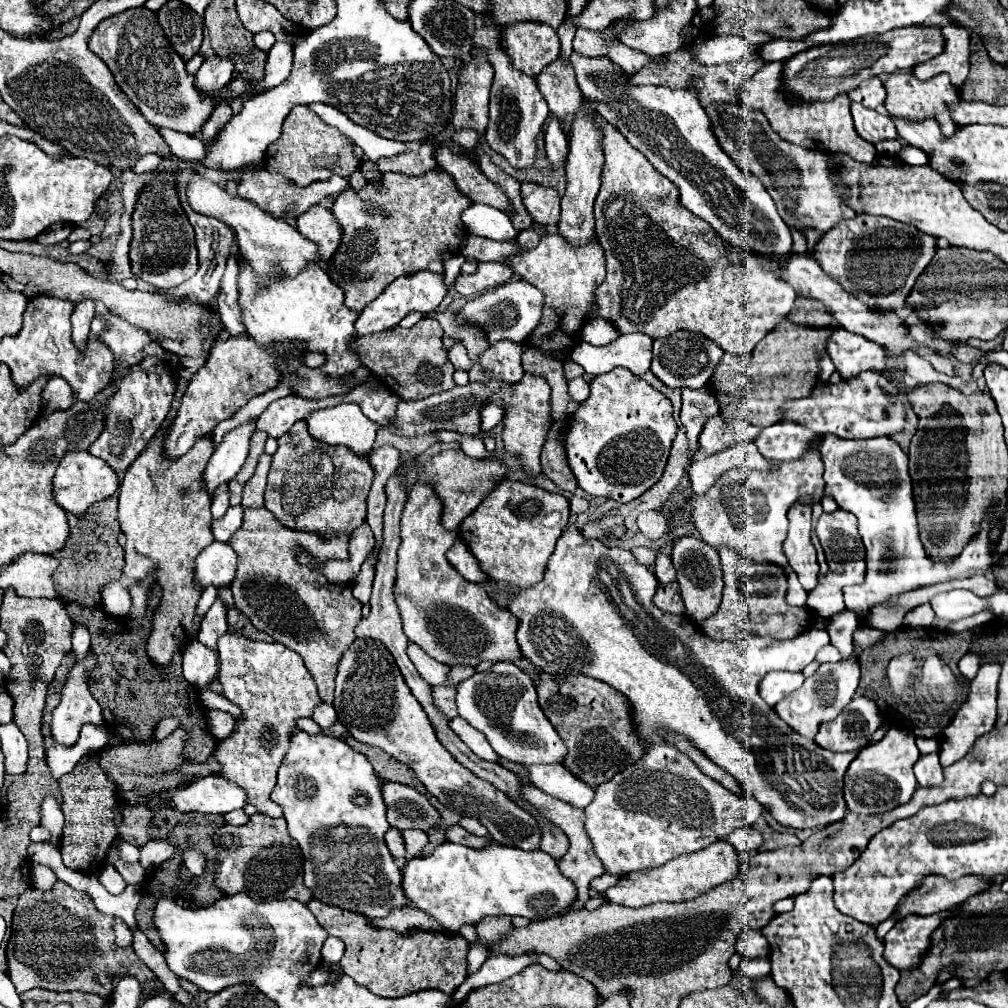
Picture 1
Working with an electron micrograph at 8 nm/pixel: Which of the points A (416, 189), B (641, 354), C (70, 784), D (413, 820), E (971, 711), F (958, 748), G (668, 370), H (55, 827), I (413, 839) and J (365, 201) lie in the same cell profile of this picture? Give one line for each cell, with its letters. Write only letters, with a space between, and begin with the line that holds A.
A J
B
C
D
E F
G
H
I

